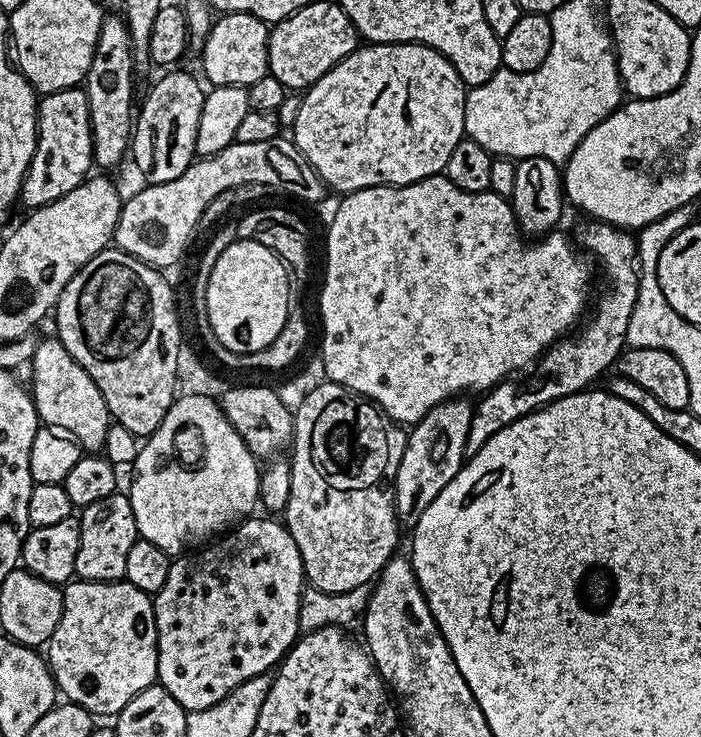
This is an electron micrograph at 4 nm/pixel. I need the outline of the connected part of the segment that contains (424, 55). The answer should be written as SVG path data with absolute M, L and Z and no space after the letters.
M365 43L357 46L342 62L338 62L318 82L303 93L302 110L298 110L298 118L290 125L291 139L296 141L298 150L308 159L310 166L323 178L325 185L339 194L357 192L363 188L373 188L383 184L413 184L431 176L443 173L446 162L450 162L450 153L460 140L465 139L464 134L464 97L466 86L461 82L460 75L451 62L441 54L428 48L424 44L373 44Z

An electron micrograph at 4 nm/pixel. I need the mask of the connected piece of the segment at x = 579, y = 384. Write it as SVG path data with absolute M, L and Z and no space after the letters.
M588 222L581 230L579 247L595 263L597 260L604 271L604 289L597 300L595 297L594 307L591 309L592 317L590 312L587 319L575 329L574 334L557 340L547 349L531 369L532 377L517 392L512 382L505 382L488 389L475 401L470 420L470 434L466 434L465 457L478 454L478 450L482 450L482 446L486 446L486 442L490 442L490 438L494 438L498 430L510 426L510 422L518 422L518 418L536 412L558 398L566 398L570 394L591 389L595 385L592 383L611 364L613 367L619 361L621 352L626 348L626 326L630 326L630 313L634 311L634 302L638 298L640 274L637 268L636 242L637 237L631 231L616 228L613 224Z

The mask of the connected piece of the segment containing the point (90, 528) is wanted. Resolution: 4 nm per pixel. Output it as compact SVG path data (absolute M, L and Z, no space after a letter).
M112 492L110 498L101 498L79 513L76 576L81 580L122 580L126 577L126 558L130 554L130 546L134 546L138 539L138 533L132 501L122 492Z

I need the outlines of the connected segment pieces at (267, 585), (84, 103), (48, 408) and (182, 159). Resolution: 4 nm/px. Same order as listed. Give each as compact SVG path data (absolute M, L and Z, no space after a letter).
M245 519L239 527L229 531L223 538L217 539L215 542L193 551L191 554L177 555L172 560L170 574L166 574L166 586L162 586L162 590L155 593L156 645L158 646L158 670L156 671L156 679L159 687L164 688L170 694L174 694L174 702L181 704L187 713L206 710L210 706L222 702L222 698L226 698L226 694L230 694L230 690L242 686L242 682L246 682L255 676L263 676L269 670L275 669L280 661L283 660L284 655L288 653L288 649L296 643L298 637L301 635L300 596L304 593L306 587L302 554L298 554L298 546L294 542L294 538L288 533L287 527L279 519L256 519Z
M77 86L47 93L38 104L36 149L28 173L24 175L24 184L20 187L19 203L25 204L28 210L53 204L77 188L93 171L91 168L94 168L94 157L87 91Z
M41 339L37 343L30 361L30 391L32 401L36 403L36 415L47 427L71 436L85 453L99 453L106 442L106 430L114 422L108 415L106 398L102 398L102 390L94 386L94 378L70 358L60 339L51 339Z
M168 70L161 80L152 84L144 105L139 105L134 116L134 131L130 141L130 156L136 159L136 168L145 176L148 184L161 184L162 182L174 182L178 174L182 174L197 159L196 143L198 142L198 118L202 118L202 102L205 89L200 89L201 81L191 76L188 72L176 72L180 70Z

